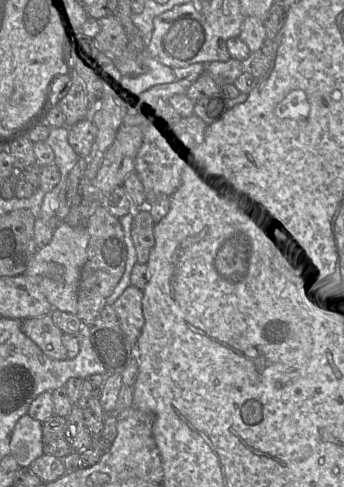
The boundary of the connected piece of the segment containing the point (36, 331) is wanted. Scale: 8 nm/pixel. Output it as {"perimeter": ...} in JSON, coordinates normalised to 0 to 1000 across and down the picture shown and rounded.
{"perimeter":[[[145,647],[70,655],[61,659],[61,676],[142,735],[195,737],[195,719],[180,704],[183,682]]]}

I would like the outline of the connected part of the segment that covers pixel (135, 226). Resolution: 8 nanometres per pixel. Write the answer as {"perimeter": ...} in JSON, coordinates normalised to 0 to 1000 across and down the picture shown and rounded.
{"perimeter":[[[427,427],[390,429],[381,478],[404,542],[427,542],[433,534],[451,501],[448,466],[451,456]]]}

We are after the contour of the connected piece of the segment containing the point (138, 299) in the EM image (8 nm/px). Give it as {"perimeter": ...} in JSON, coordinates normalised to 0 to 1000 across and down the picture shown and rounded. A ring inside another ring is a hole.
{"perimeter":[[[378,585],[328,624],[346,667],[384,708],[395,708],[422,663],[413,614],[416,598]]]}

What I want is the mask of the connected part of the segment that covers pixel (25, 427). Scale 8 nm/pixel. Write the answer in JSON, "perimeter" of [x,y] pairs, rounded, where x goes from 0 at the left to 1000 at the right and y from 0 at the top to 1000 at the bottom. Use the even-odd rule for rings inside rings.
{"perimeter":[[[73,850],[47,867],[29,899],[29,932],[58,959],[87,953],[125,934],[122,869]]]}

